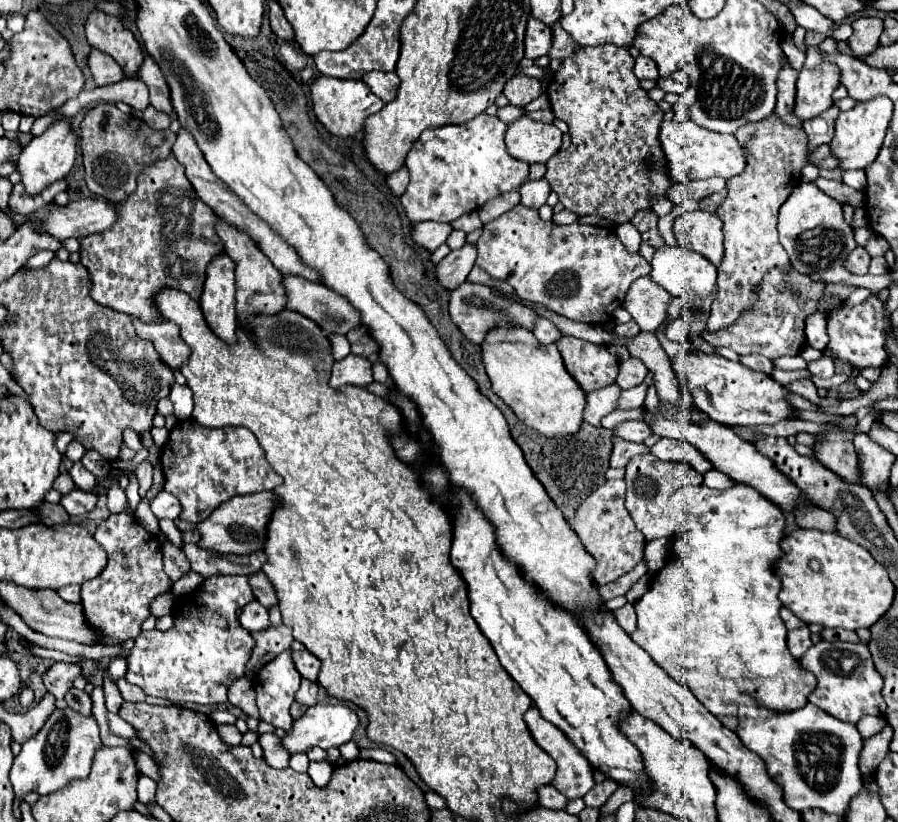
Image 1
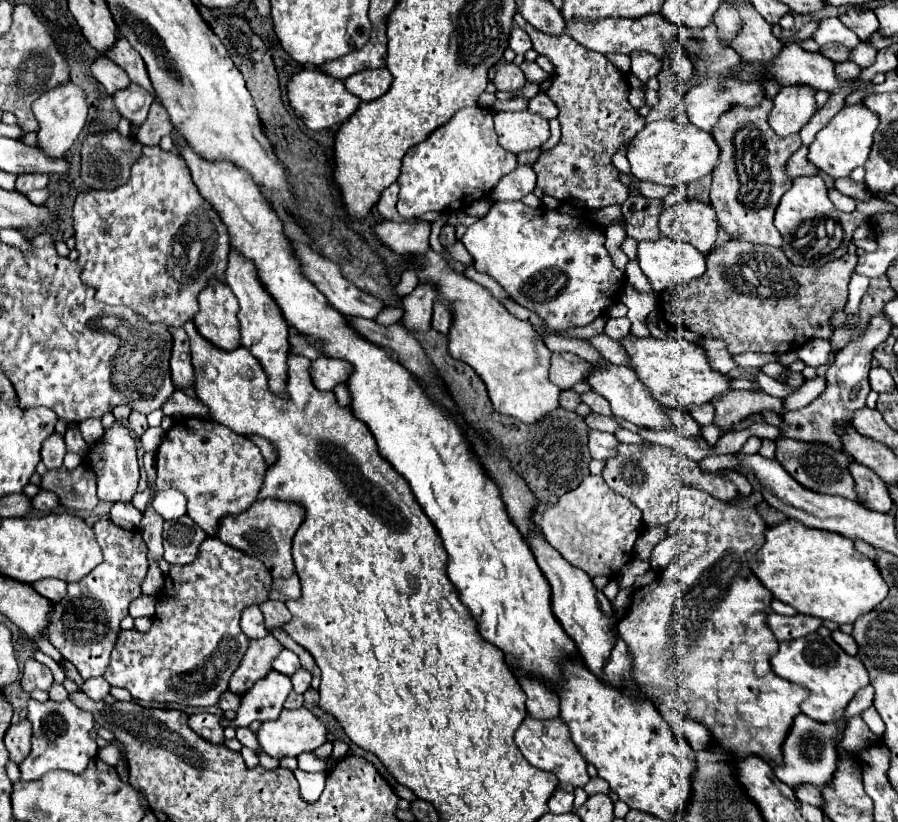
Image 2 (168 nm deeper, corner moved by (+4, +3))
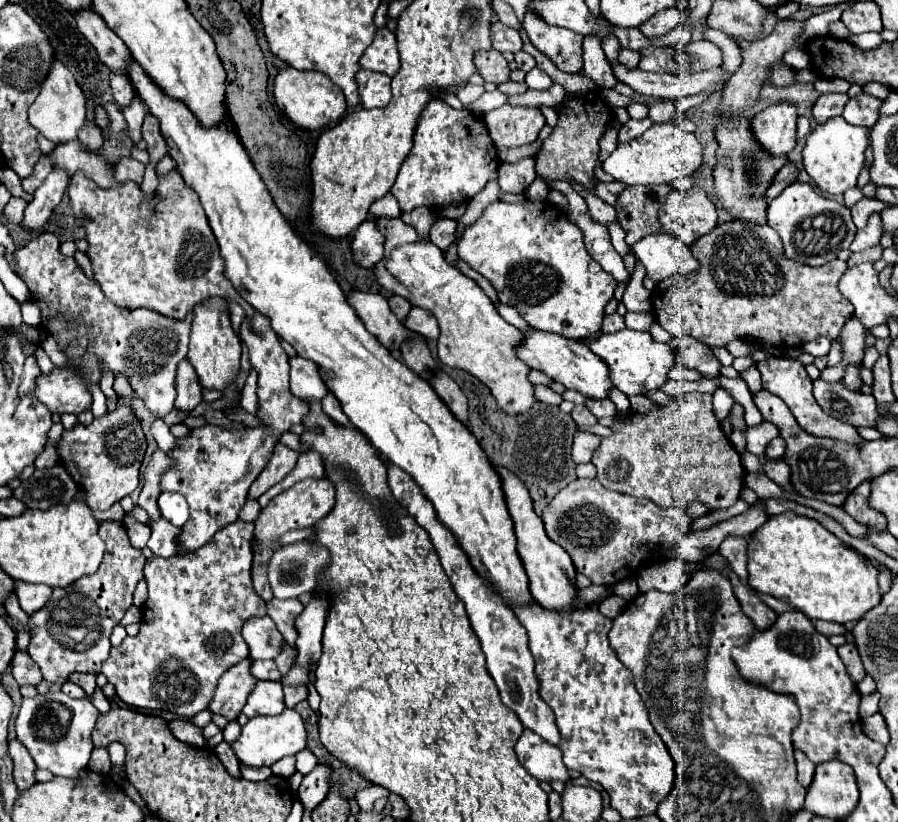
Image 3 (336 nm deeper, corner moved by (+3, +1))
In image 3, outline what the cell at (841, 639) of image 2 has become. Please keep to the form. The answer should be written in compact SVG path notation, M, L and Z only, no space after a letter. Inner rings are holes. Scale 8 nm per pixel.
M847 642L847 644L839 646L837 650L839 650L839 656L841 656L847 672L851 674L851 678L853 678L855 682L861 682L861 678L865 676L865 670L863 670L863 664L861 664L861 660L859 660L857 648L855 648L851 642Z

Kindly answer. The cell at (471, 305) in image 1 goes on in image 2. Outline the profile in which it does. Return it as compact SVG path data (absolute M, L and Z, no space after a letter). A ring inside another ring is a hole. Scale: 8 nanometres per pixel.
M436 302L434 304L434 314L432 314L432 328L436 328L442 334L448 334L452 316L448 314L448 308L444 302Z

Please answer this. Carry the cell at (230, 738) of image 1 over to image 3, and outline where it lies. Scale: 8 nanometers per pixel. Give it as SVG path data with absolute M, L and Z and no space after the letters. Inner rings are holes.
M183 718L171 720L169 728L173 730L175 738L181 738L181 742L189 742L191 746L201 746L201 748L205 748L207 744L207 738L203 736L203 728L195 726L191 720L183 720Z

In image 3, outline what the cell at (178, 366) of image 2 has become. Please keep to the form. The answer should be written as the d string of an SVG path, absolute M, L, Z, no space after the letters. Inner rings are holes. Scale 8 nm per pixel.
M183 358L179 362L179 366L177 366L175 390L177 390L175 408L179 408L179 410L187 410L189 412L201 402L201 384L197 380L195 368L187 362L187 358Z

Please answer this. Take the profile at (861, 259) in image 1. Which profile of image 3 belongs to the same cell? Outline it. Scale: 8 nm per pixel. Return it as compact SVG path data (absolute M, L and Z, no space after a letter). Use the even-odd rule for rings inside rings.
M727 222L715 226L693 244L693 256L699 260L699 272L693 278L669 278L657 284L653 308L657 322L673 336L695 336L709 346L727 346L731 340L751 340L773 344L777 348L801 348L819 336L837 338L853 314L853 304L839 292L837 282L847 270L847 262L833 260L825 266L805 266L785 258L779 248L779 236L767 226L745 226L745 222Z

